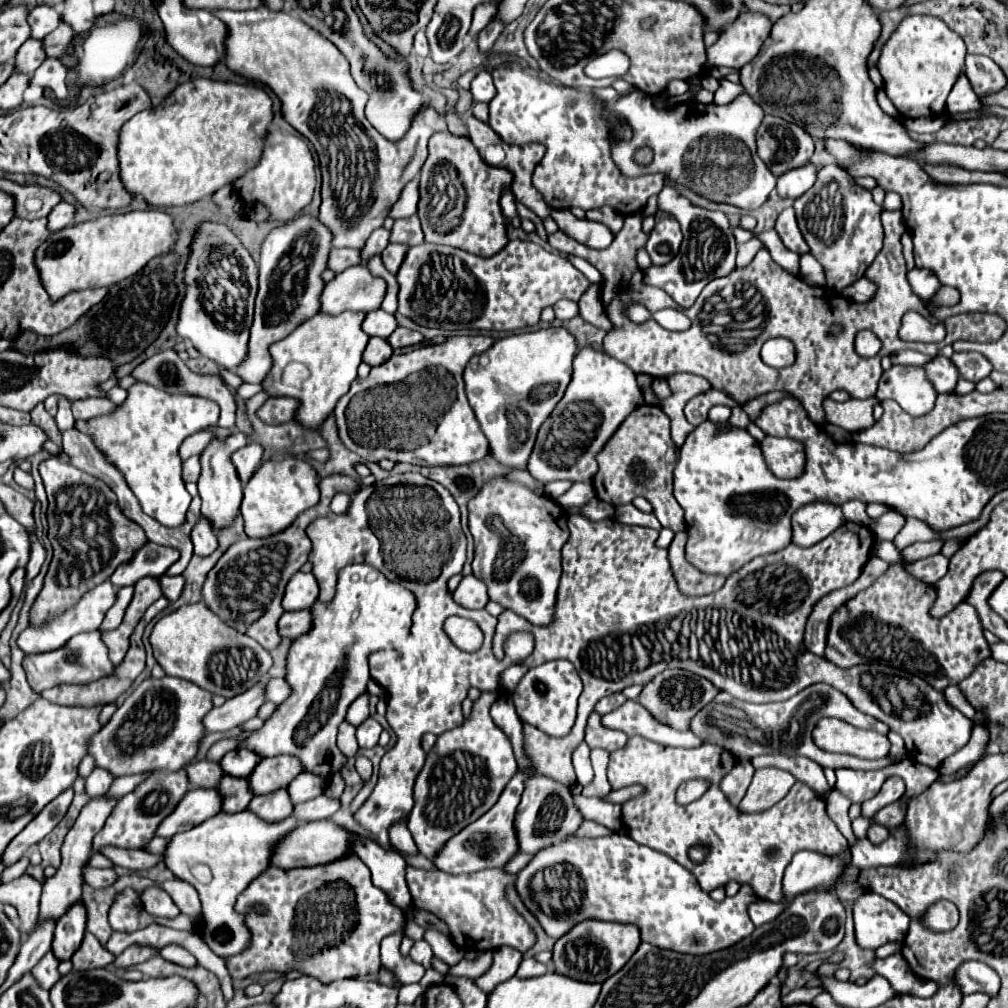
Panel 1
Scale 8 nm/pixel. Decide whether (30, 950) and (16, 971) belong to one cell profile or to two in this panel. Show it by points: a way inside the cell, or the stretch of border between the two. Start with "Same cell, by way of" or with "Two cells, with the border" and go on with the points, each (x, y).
Same cell, by way of (23, 960)

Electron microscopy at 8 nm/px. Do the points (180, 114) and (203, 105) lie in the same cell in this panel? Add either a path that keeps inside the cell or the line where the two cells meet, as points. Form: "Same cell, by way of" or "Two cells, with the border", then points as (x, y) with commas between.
Same cell, by way of (191, 113)

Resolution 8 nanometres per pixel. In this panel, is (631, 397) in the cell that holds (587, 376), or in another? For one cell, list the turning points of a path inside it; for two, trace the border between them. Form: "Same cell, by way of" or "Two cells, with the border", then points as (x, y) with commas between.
Same cell, by way of (601, 382)

